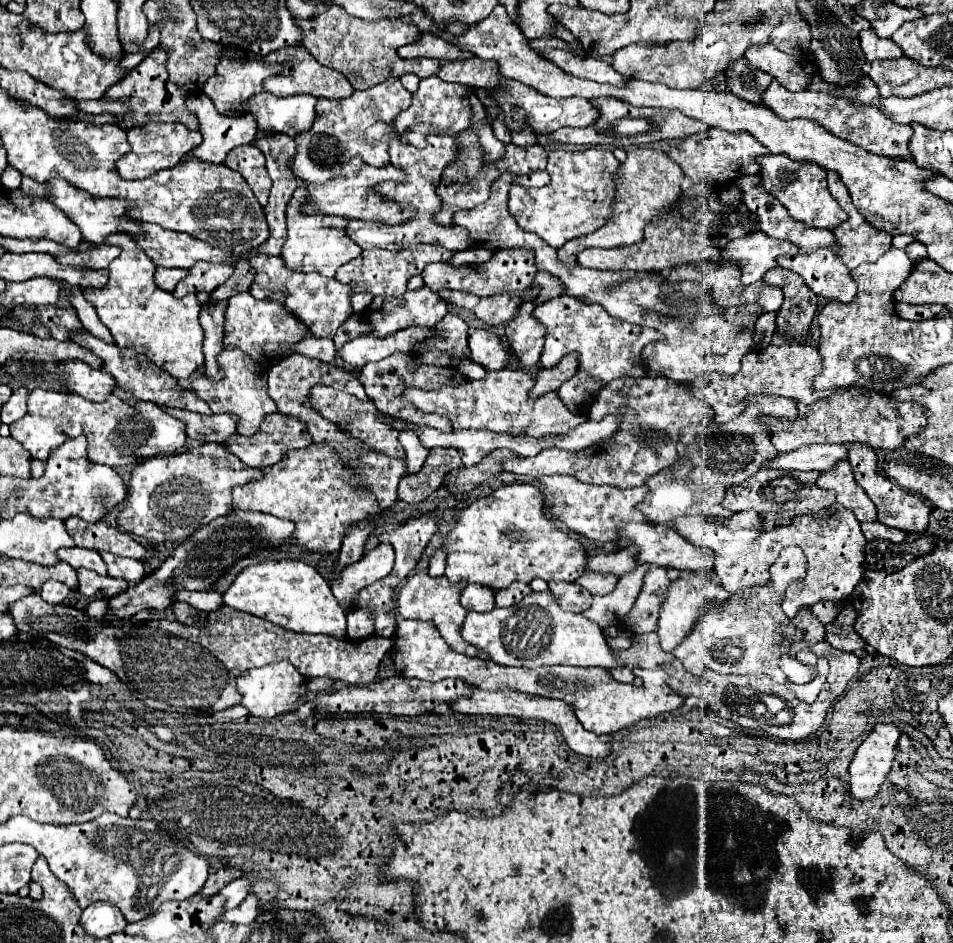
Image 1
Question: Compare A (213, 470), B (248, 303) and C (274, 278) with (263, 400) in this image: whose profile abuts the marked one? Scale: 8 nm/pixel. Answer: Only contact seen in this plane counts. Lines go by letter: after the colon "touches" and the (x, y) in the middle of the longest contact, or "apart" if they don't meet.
A: apart
B: touches (247, 355)
C: apart

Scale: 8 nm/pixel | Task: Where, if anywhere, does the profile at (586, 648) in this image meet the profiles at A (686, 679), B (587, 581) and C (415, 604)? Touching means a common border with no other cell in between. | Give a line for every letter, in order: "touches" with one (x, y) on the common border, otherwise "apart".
A: touches (616, 660)
B: apart
C: touches (467, 641)

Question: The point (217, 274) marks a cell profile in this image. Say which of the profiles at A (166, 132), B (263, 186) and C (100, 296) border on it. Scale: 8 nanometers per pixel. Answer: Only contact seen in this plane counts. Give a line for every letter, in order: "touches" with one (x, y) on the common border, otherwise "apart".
A: apart
B: apart
C: touches (184, 295)

